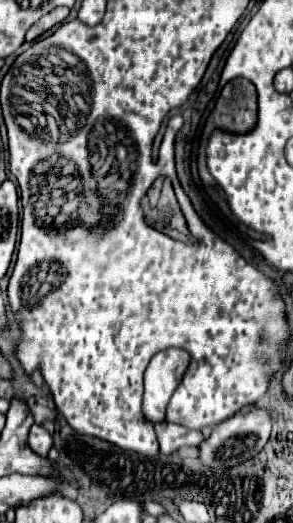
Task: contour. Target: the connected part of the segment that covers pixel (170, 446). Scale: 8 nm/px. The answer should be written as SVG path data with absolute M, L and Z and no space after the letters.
M168 421L156 423L156 435L158 435L162 453L174 453L184 445L200 445L200 441L204 441L200 431L194 431L176 423L168 423Z

